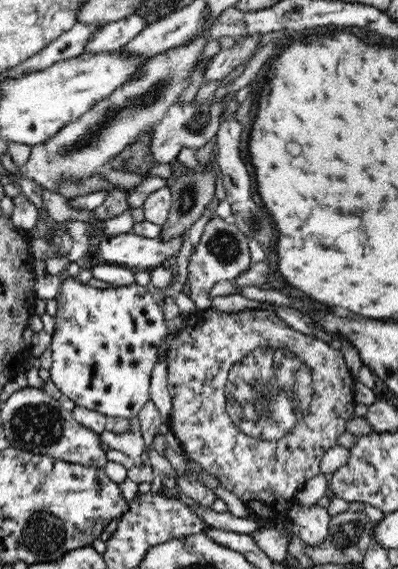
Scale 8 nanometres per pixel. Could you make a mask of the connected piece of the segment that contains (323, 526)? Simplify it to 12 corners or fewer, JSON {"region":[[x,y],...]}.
{"region":[[295,503],[283,521],[309,546],[329,535],[330,515],[319,504]]}

